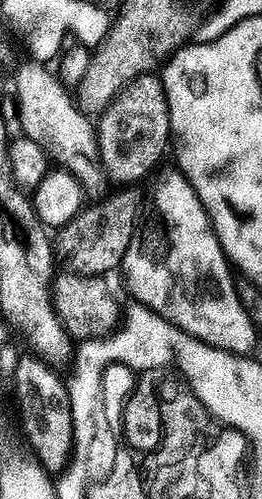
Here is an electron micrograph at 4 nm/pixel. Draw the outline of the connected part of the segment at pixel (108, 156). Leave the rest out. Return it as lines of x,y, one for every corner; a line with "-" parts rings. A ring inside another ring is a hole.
157,75
140,76
101,113
101,116
102,125
99,123
96,128
100,164
103,164
107,174
120,184
118,186
141,185
141,180
148,179
157,170
158,163
165,158
166,151
170,148
170,140
172,144
174,122
170,117
170,99
166,97
166,87

